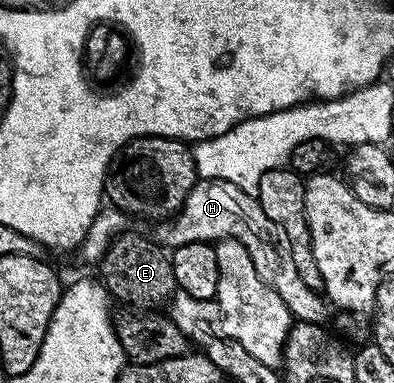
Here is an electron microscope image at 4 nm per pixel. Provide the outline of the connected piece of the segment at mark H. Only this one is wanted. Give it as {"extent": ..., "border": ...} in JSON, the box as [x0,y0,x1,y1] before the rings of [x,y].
{"extent":[167,179,328,326],"border":[[[200,179],[170,224],[171,233],[167,240],[172,249],[194,240],[218,242],[234,238],[241,241],[253,258],[253,266],[257,266],[257,274],[271,285],[273,290],[277,290],[277,294],[281,294],[285,306],[296,321],[320,326],[328,323],[328,301],[316,289],[301,282],[301,274],[297,274],[297,266],[293,266],[291,251],[285,247],[284,241],[279,238],[275,241],[263,240],[263,235],[269,230],[272,231],[273,225],[265,218],[259,208],[258,199],[252,193],[242,192],[240,188],[224,180]]]}

